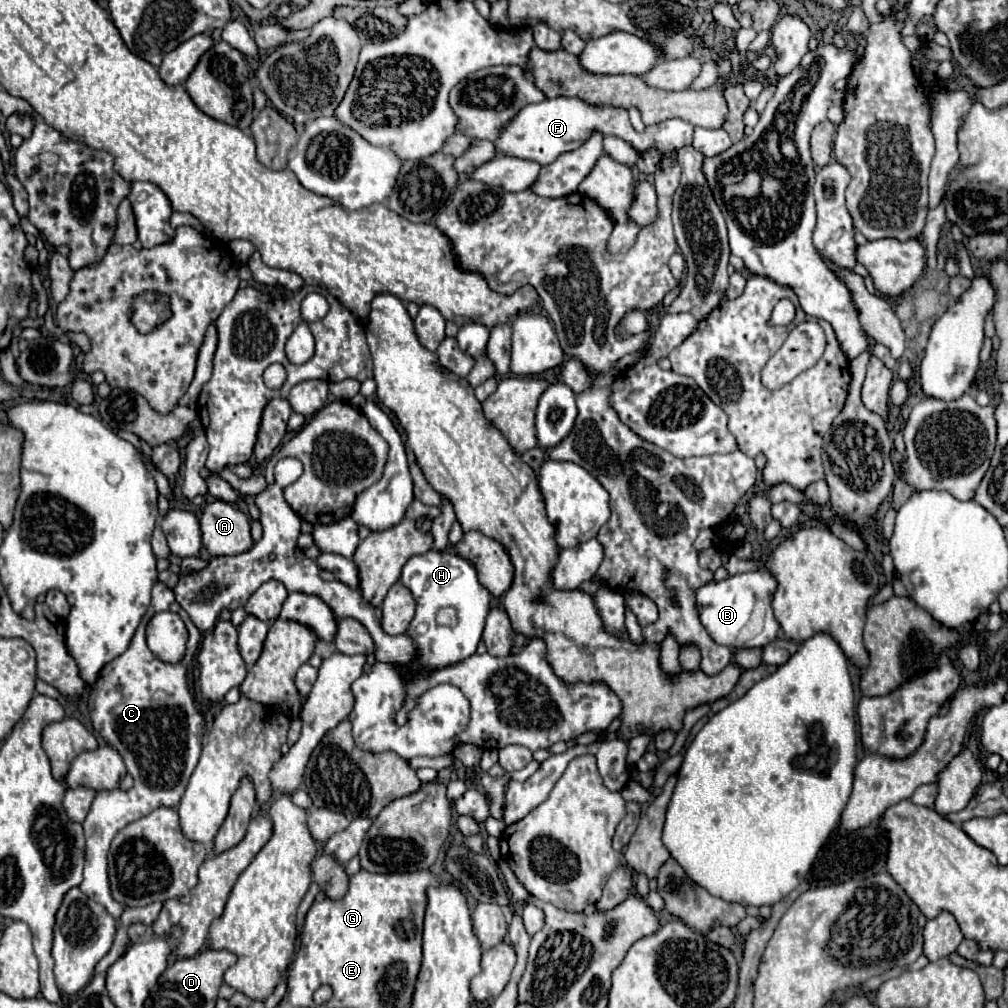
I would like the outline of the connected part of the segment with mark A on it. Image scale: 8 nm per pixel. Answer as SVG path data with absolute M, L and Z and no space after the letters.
M214 501L206 505L200 525L204 549L212 557L240 555L254 545L250 537L250 519L232 503Z

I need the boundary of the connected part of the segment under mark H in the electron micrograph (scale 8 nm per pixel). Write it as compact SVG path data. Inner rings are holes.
M430 549L422 555L414 555L402 569L400 581L412 591L418 607L410 623L408 635L418 641L418 659L414 669L442 667L442 663L456 663L476 651L482 637L482 629L490 611L490 593L480 585L476 569L454 551ZM442 607L456 607L456 627L436 623L436 613Z

